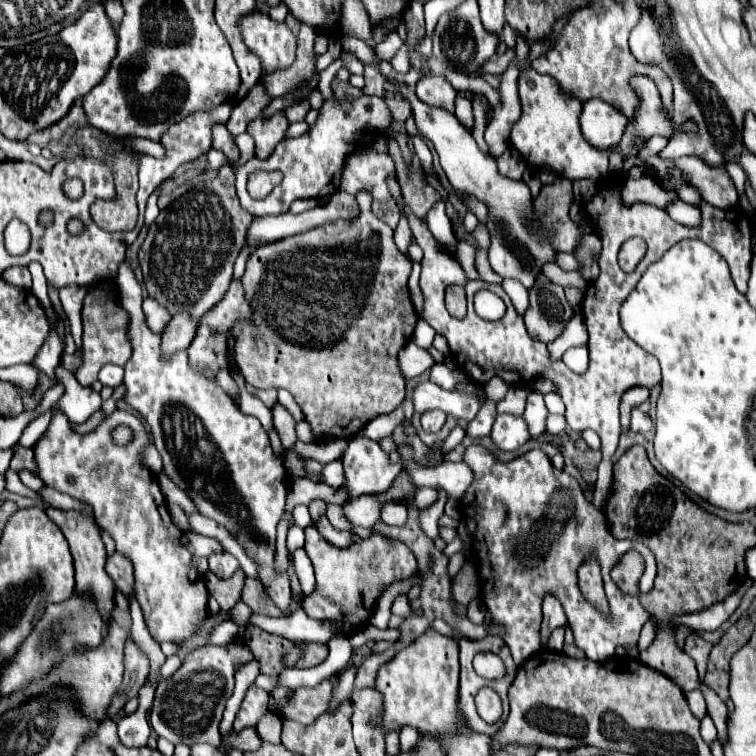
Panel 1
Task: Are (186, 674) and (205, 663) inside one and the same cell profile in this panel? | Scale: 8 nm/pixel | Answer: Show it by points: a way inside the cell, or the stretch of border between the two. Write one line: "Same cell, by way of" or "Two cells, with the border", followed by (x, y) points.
Same cell, by way of (187, 670)

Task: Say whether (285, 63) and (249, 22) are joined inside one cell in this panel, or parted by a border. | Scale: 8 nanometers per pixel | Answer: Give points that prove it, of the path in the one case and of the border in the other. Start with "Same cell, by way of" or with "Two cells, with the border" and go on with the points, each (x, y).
Same cell, by way of (282, 57), (269, 36)

